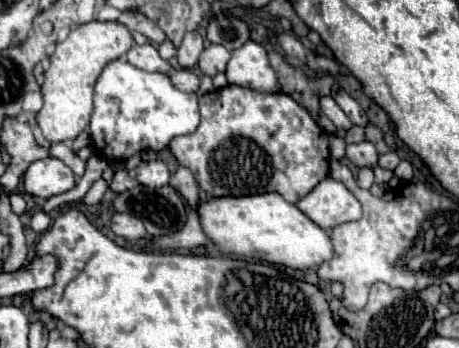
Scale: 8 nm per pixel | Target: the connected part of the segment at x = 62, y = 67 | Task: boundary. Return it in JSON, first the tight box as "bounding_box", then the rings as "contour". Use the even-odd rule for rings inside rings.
{"bounding_box":[36,22,134,142],"contour":[[[88,22],[70,30],[70,34],[56,44],[54,54],[50,56],[50,68],[44,72],[42,98],[44,106],[36,114],[36,122],[42,130],[42,136],[48,142],[74,140],[90,122],[92,114],[92,94],[96,78],[102,68],[118,60],[132,48],[134,40],[130,30],[120,22]]]}

